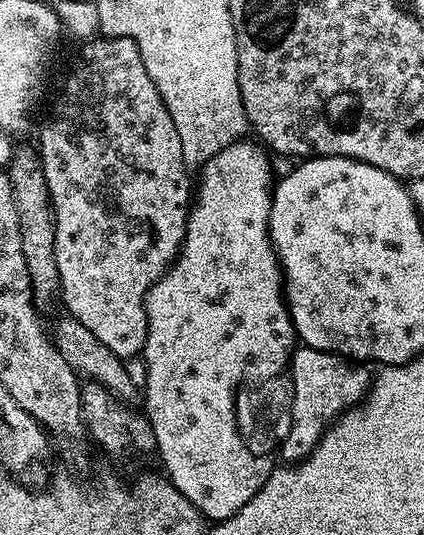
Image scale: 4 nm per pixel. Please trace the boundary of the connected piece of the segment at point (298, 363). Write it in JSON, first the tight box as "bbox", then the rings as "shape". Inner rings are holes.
{"bbox":[281,345,369,464],"shape":[[[300,345],[291,355],[289,377],[295,395],[293,396],[293,412],[291,427],[281,443],[282,461],[287,464],[300,462],[313,452],[313,448],[321,440],[328,426],[345,410],[359,405],[369,389],[369,374],[359,364],[352,364],[348,359],[318,350],[312,346]]]}

